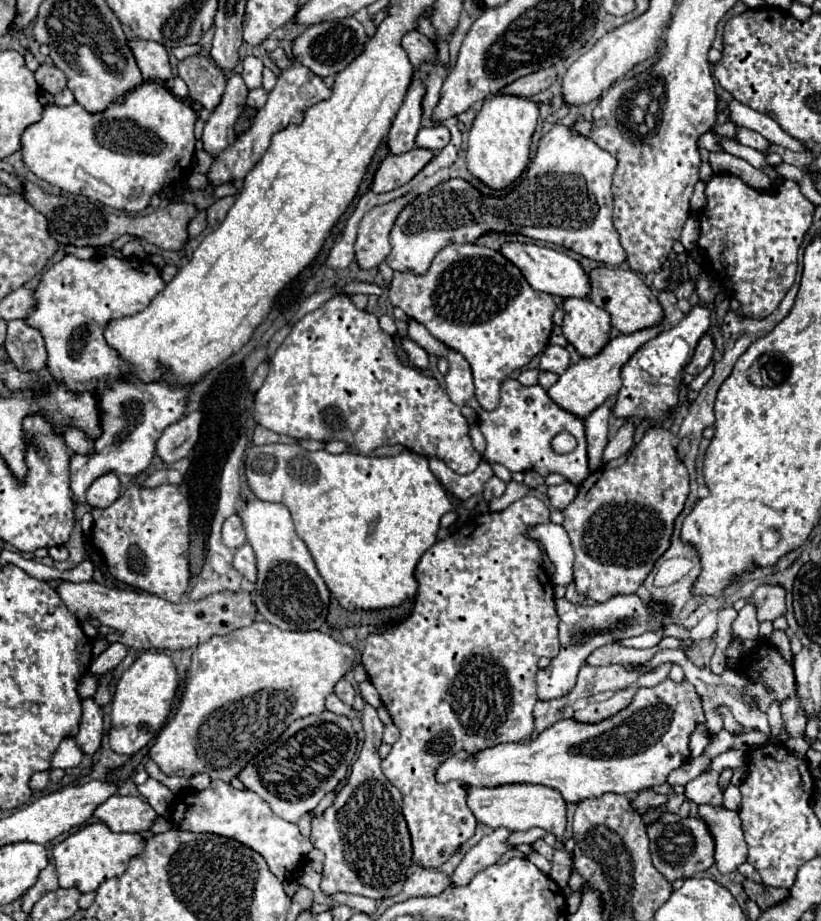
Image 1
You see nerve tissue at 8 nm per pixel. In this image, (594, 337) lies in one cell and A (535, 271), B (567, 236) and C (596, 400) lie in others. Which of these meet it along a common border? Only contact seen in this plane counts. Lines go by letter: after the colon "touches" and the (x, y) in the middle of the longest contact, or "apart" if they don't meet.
A: touches (576, 297)
B: apart
C: touches (599, 351)

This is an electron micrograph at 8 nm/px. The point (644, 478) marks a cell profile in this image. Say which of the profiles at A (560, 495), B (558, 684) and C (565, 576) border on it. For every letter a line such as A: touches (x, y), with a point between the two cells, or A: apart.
A: touches (571, 501)
B: touches (613, 595)
C: touches (572, 549)

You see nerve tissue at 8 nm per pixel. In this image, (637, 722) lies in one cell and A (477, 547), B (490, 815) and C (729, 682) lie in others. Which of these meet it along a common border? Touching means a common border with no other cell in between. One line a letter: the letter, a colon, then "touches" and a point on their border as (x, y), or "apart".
A: touches (470, 755)
B: touches (524, 782)
C: touches (701, 699)

